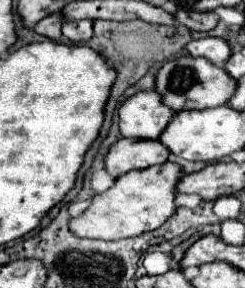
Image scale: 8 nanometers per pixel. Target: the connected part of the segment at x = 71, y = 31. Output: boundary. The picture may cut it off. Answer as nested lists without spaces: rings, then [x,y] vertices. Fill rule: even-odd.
[[[71,20],[63,24],[63,36],[69,42],[87,42],[93,36],[93,22],[91,20]]]

